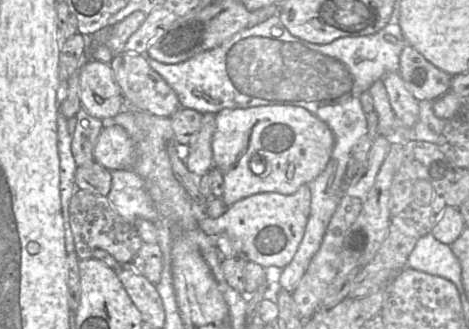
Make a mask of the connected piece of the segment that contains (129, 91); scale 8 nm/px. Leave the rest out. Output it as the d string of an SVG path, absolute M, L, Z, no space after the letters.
M116 53L109 64L127 107L158 115L159 117L170 117L182 108L175 91L160 74L151 68L145 54Z

